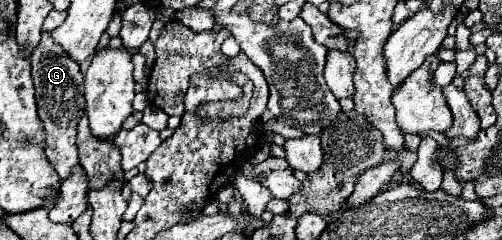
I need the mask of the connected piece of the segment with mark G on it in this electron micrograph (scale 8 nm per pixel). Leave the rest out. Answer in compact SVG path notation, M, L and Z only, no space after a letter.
M42 31L40 43L34 47L32 55L32 81L36 89L36 105L38 105L38 115L44 123L44 133L46 133L46 157L54 165L56 173L60 179L66 179L72 167L78 165L78 151L76 151L76 123L84 115L84 75L78 69L78 63L62 51L50 39L48 31Z

